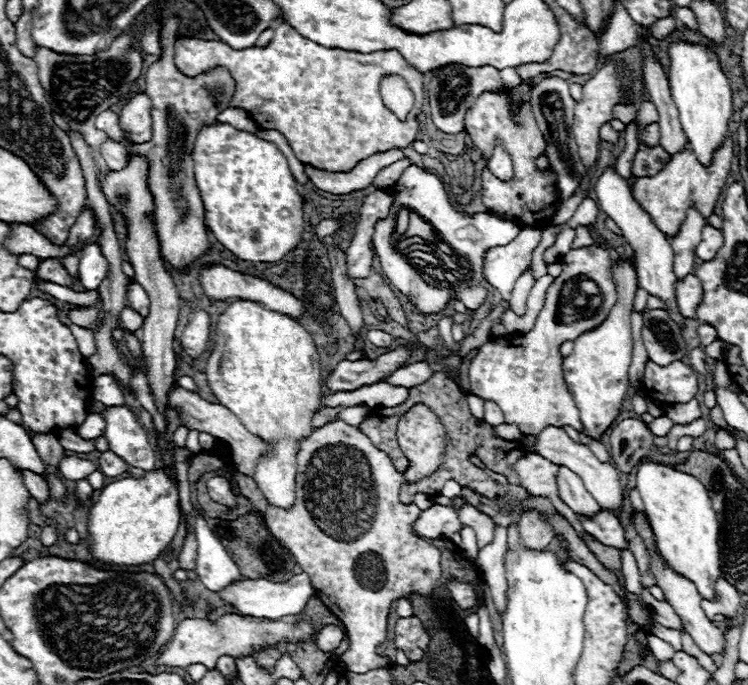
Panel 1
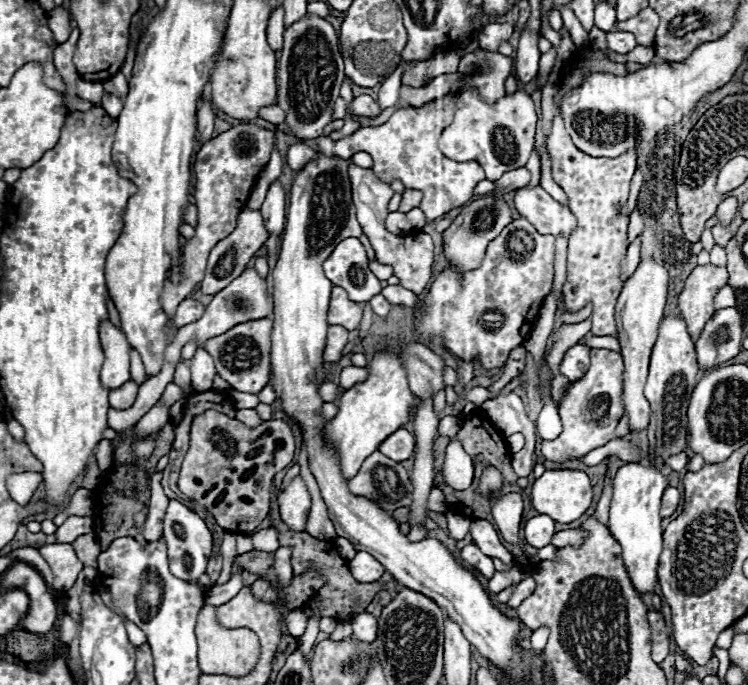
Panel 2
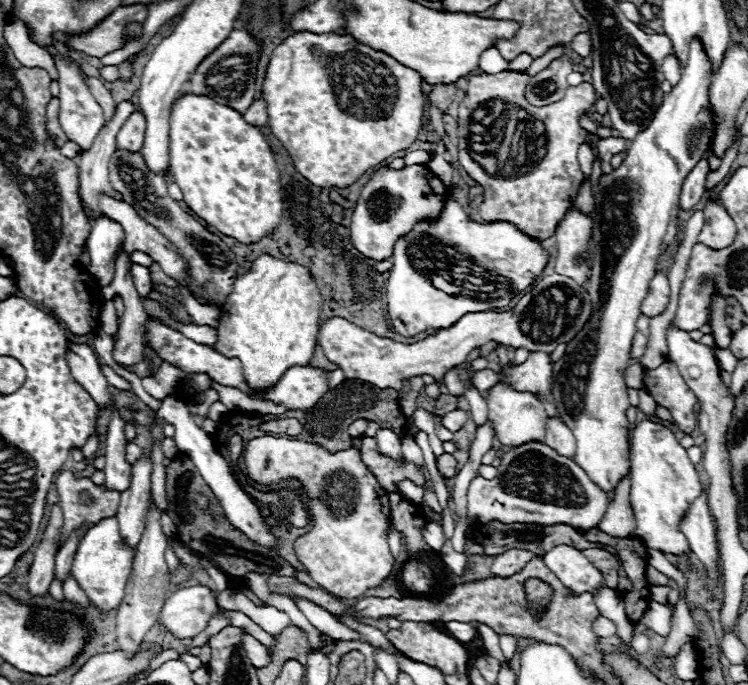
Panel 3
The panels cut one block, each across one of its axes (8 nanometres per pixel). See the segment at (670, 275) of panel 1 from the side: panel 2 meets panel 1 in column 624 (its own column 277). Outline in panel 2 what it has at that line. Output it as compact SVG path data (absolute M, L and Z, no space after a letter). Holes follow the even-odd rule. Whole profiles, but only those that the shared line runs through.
M272 182L272 186L268 188L266 200L260 212L264 216L264 226L268 234L280 238L284 230L284 220L286 220L286 194L278 182Z

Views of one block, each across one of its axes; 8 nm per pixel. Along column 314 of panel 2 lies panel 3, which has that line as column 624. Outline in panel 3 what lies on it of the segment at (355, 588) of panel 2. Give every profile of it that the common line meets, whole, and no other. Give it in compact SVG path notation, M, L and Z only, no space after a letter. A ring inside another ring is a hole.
M590 528L590 530L582 532L582 536L590 542L600 542L600 544L612 546L616 550L620 566L624 568L624 572L634 588L634 592L624 594L626 616L630 620L638 620L642 616L642 612L648 608L648 606L640 606L640 602L650 600L650 590L648 590L648 582L646 582L646 566L648 566L646 546L638 538L612 538L608 534L600 532L598 528Z

